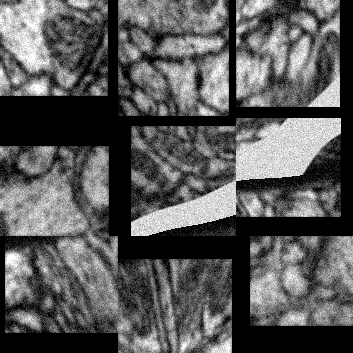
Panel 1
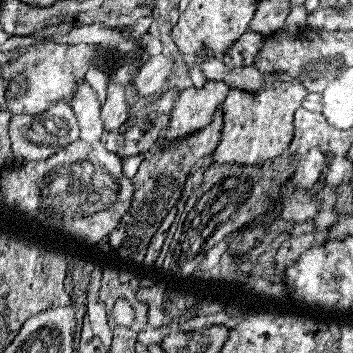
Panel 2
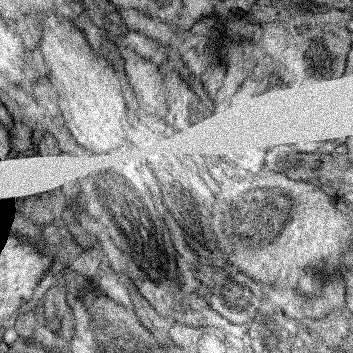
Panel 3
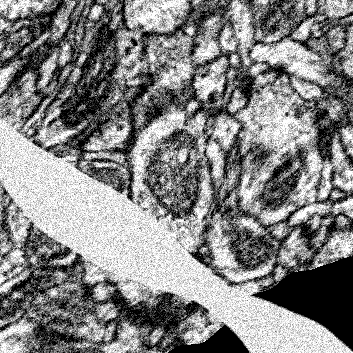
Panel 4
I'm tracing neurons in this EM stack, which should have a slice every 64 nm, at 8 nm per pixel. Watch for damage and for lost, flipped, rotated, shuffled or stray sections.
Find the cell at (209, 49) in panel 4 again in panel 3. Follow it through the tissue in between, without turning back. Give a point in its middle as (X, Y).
(149, 90)

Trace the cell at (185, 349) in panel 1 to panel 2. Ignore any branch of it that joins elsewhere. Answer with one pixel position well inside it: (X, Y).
(158, 188)

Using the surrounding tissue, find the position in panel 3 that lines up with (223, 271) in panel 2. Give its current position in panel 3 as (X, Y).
(95, 265)

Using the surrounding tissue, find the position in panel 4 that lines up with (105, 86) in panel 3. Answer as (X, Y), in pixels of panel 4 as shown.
(172, 11)

